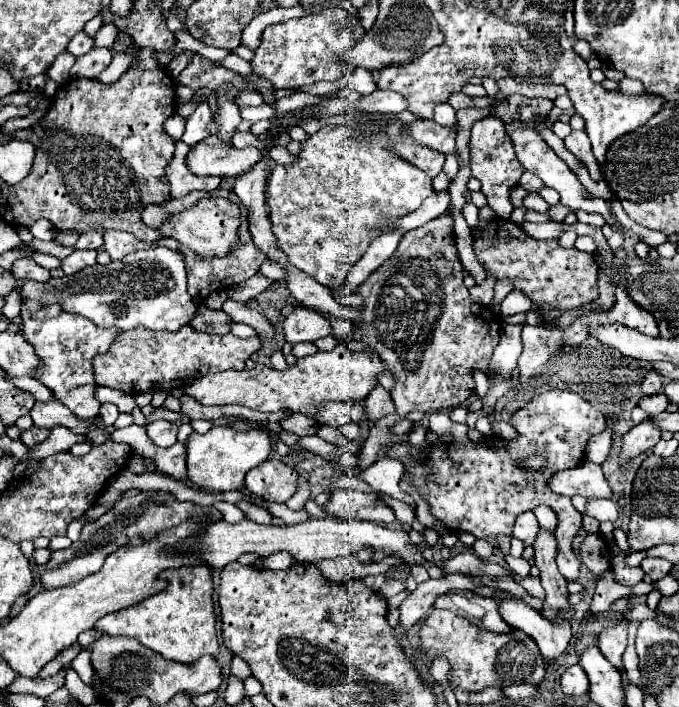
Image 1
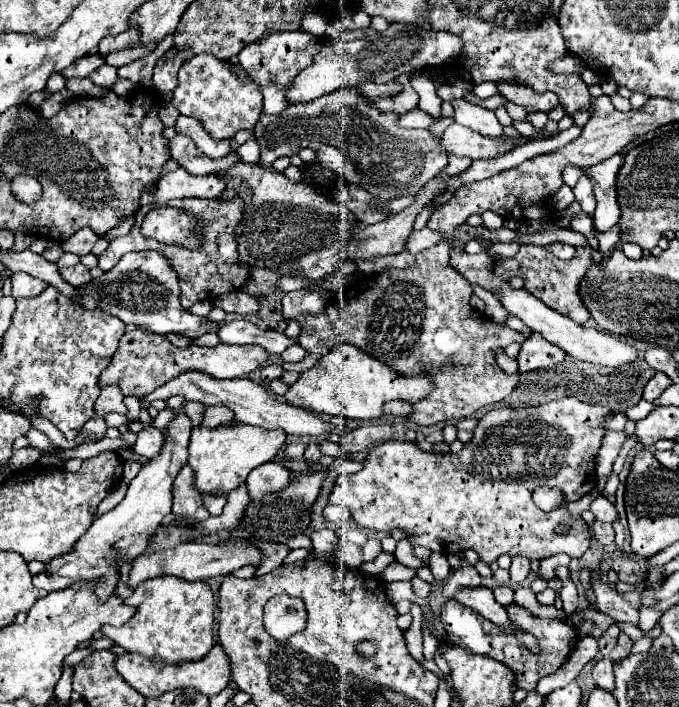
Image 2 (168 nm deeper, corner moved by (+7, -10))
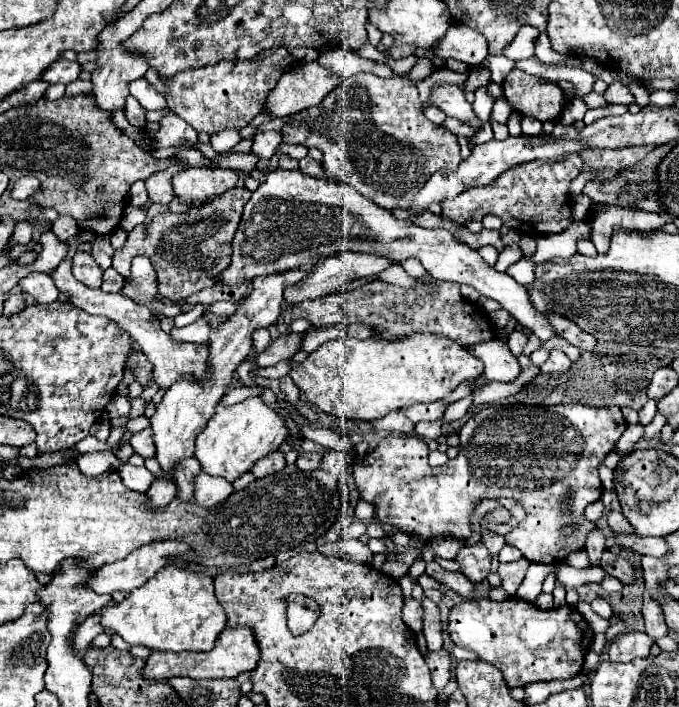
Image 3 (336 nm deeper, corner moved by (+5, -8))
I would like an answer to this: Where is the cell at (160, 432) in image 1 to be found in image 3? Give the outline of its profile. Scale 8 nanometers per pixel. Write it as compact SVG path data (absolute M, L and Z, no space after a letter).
M146 428L142 432L134 432L130 438L130 446L134 448L136 454L140 454L142 458L152 458L156 454L154 448L154 440L152 440L152 430Z

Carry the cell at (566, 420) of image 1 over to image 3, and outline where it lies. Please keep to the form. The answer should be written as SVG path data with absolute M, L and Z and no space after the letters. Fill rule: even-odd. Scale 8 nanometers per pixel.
M558 404L558 406L488 406L474 414L460 428L458 456L448 460L440 468L428 466L426 444L418 436L386 436L372 452L362 460L354 462L354 480L362 500L374 502L378 506L376 518L380 524L394 526L410 536L420 536L422 540L438 536L454 536L466 540L470 536L468 518L472 516L476 504L482 498L514 498L520 502L528 516L518 528L506 536L506 544L518 548L522 556L538 564L562 562L570 552L584 548L586 534L596 526L584 518L584 508L602 496L602 484L598 478L598 466L606 454L616 446L622 432L626 430L626 420L618 406L610 408L590 408L582 404ZM564 490L574 492L572 512L560 510L560 496ZM576 524L570 536L562 534L562 528Z

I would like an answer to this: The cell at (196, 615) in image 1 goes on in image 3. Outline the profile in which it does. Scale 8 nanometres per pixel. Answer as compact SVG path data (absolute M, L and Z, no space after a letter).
M164 566L144 586L134 588L130 596L100 612L102 626L120 634L130 646L148 646L152 650L206 652L226 628L226 614L216 600L212 578L206 572L192 572L180 566Z

